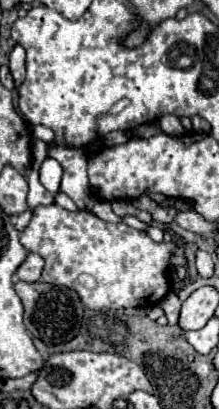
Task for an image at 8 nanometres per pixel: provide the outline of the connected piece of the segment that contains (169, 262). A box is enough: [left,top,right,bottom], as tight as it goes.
[20,203,186,309]

